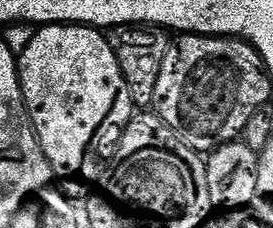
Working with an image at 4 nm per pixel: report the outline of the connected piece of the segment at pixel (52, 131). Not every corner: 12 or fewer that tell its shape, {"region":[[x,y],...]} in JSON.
{"region":[[35,29],[22,101],[85,200],[136,113],[109,37]]}

